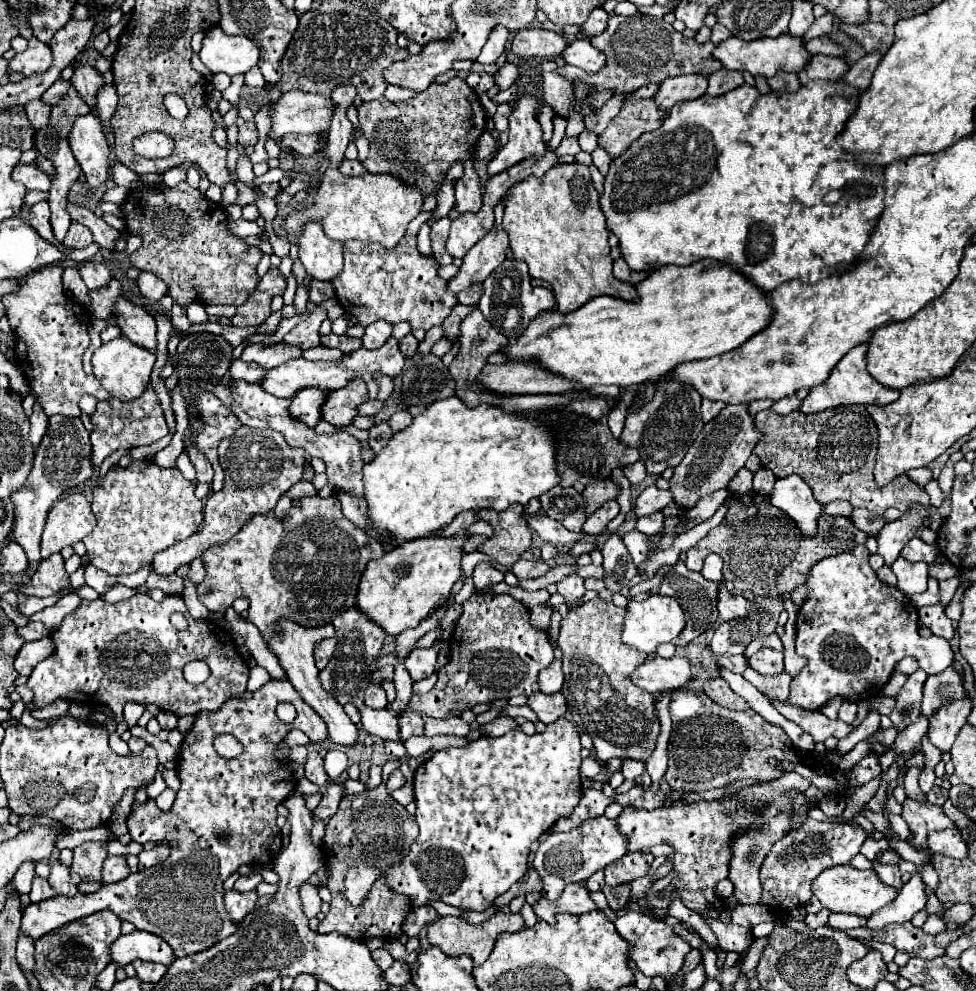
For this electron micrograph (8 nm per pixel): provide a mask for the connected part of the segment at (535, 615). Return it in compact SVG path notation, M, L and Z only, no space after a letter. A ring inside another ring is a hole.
M545 604L538 605L530 610L530 624L534 624L534 628L546 630L546 626L550 622L550 614L552 613L552 607L545 606Z

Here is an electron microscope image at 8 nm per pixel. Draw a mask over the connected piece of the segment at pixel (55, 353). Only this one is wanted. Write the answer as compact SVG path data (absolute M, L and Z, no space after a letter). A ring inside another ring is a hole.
M50 264L38 272L20 280L18 292L2 296L6 316L16 334L16 362L22 364L22 370L28 378L28 384L46 412L46 416L68 416L78 418L80 398L92 394L96 400L110 400L112 396L100 386L100 382L82 370L82 354L90 344L86 312L80 304L70 300L62 286L64 268Z

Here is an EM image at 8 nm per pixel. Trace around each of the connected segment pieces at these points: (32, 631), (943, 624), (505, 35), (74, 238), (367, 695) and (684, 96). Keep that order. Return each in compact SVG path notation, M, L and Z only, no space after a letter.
M28 622L24 628L18 628L18 634L20 634L26 642L32 642L32 640L40 640L42 636L46 636L48 630L46 630L44 624L40 624L40 622Z
M926 606L920 608L920 622L932 630L932 634L946 638L948 642L954 638L954 628L952 622L944 614L944 606Z
M498 24L498 28L494 28L494 32L490 32L488 42L484 44L484 48L482 48L482 52L480 52L476 62L480 62L480 64L494 64L496 58L504 52L508 40L510 40L510 30L502 28L502 24Z
M72 222L70 224L70 230L64 238L64 244L68 248L86 248L88 244L92 242L92 236L90 236L90 230L78 222Z
M370 682L370 688L366 688L366 692L364 692L364 704L370 706L370 708L376 708L376 710L386 708L388 702L386 702L384 690L382 690L378 684Z
M686 74L664 80L654 100L660 110L670 110L678 102L700 98L702 94L706 94L706 88L708 88L708 74Z

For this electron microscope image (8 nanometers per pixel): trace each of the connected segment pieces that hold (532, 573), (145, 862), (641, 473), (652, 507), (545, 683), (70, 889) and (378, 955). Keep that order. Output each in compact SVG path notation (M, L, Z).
M518 560L514 566L512 566L512 574L518 578L518 580L526 580L526 578L540 578L542 574L546 574L548 570L548 564L542 562L542 560Z
M156 844L150 850L142 850L138 854L138 858L140 858L140 870L146 870L150 866L156 866L156 864L164 862L168 858L168 854L170 854L170 848L166 844Z
M638 460L638 462L630 464L630 466L626 466L626 468L624 468L624 474L626 474L626 478L630 480L630 484L636 486L636 484L640 484L640 482L646 478L646 466Z
M648 486L636 498L634 512L636 512L636 516L648 516L648 514L664 510L670 502L672 502L672 492L670 490L658 490L656 486Z
M554 660L548 668L544 668L538 674L538 688L544 694L556 694L560 692L564 682L564 674L562 674L562 660Z
M52 858L50 860L50 876L48 876L48 882L62 896L74 896L78 892L76 884L72 884L72 880L70 880L70 868L64 866L58 858Z
M384 948L374 950L374 952L372 952L372 958L374 958L374 962L376 962L382 970L388 970L388 968L394 964L394 958L392 958Z

